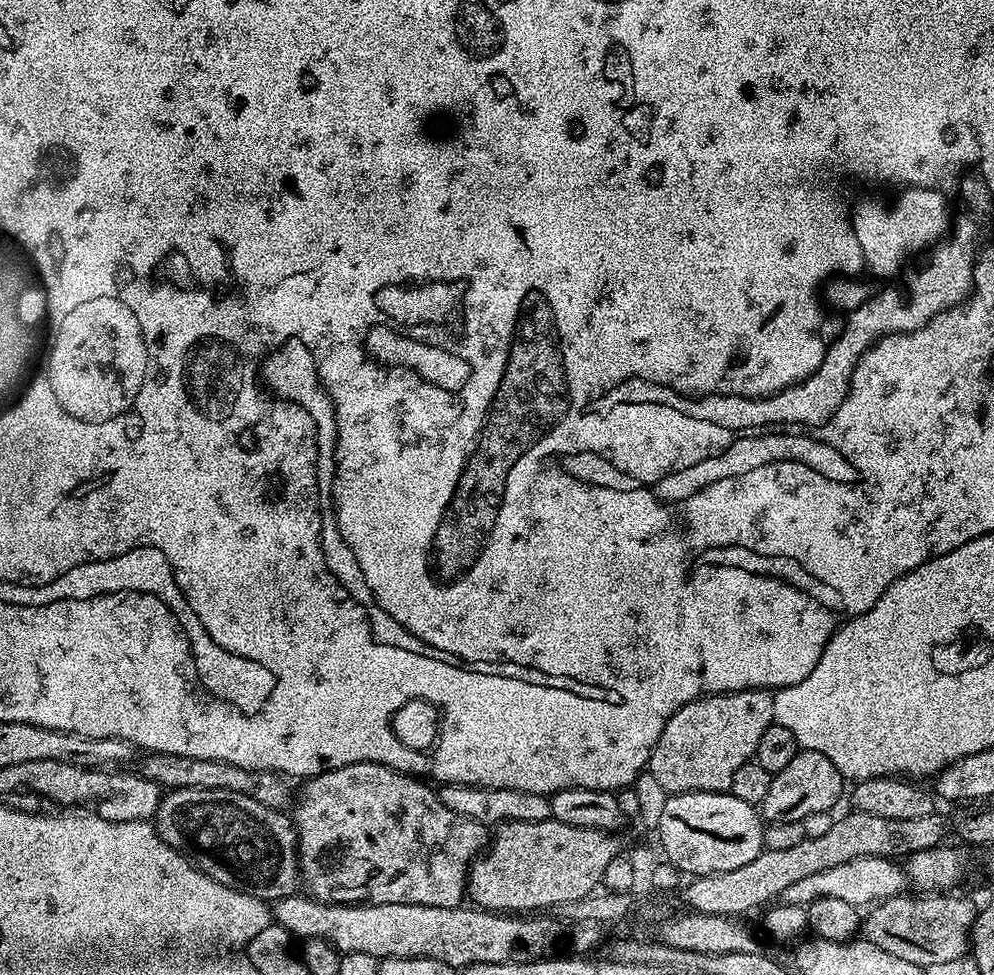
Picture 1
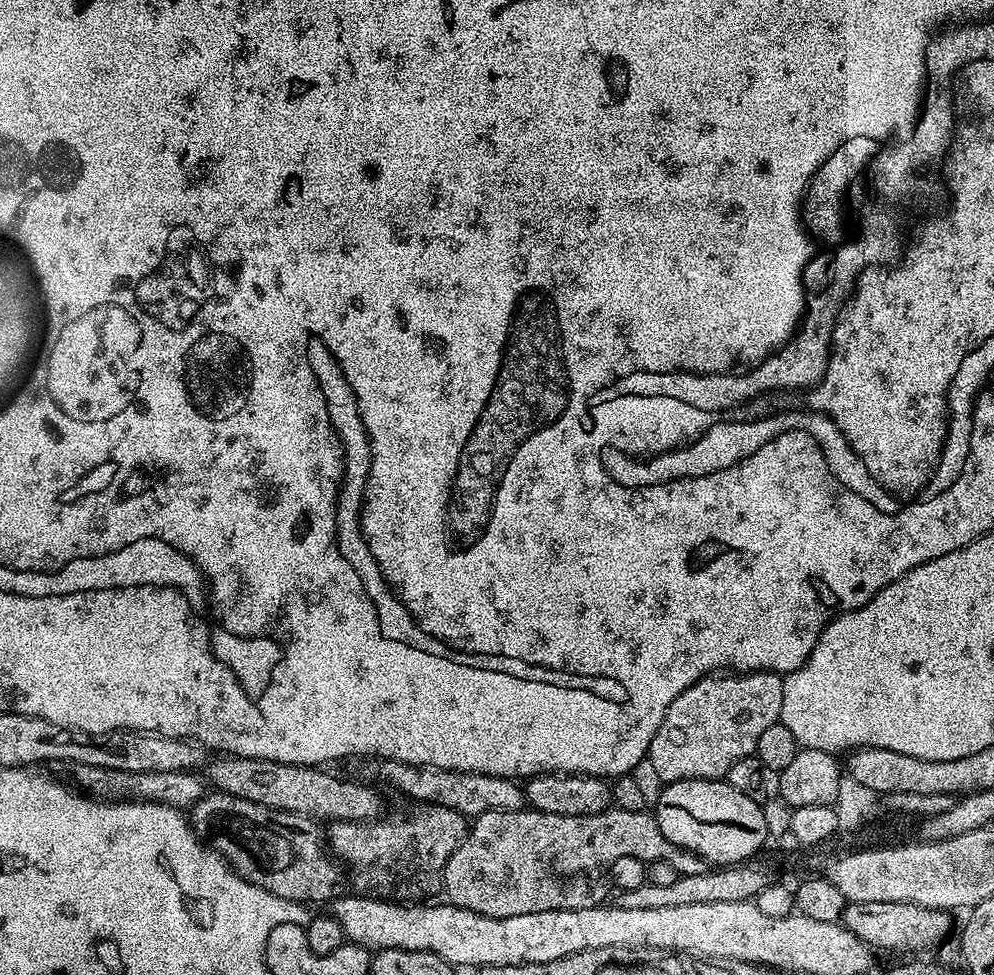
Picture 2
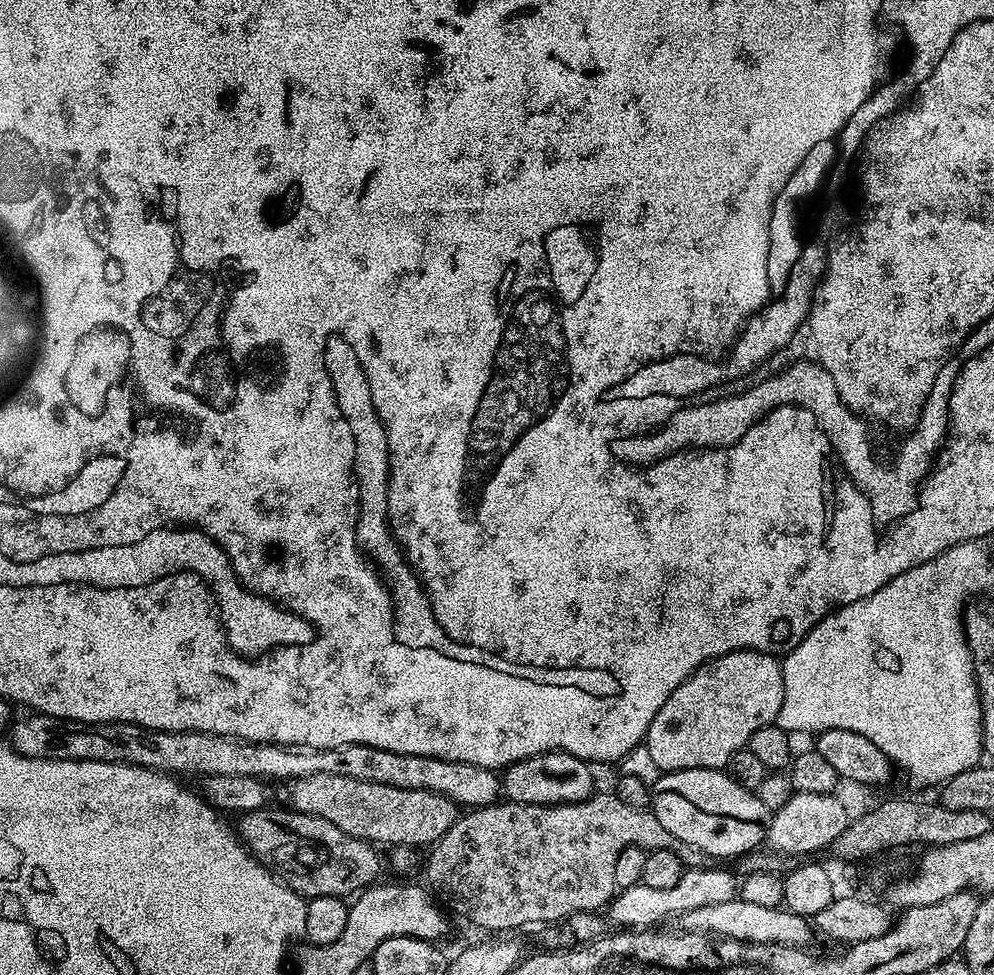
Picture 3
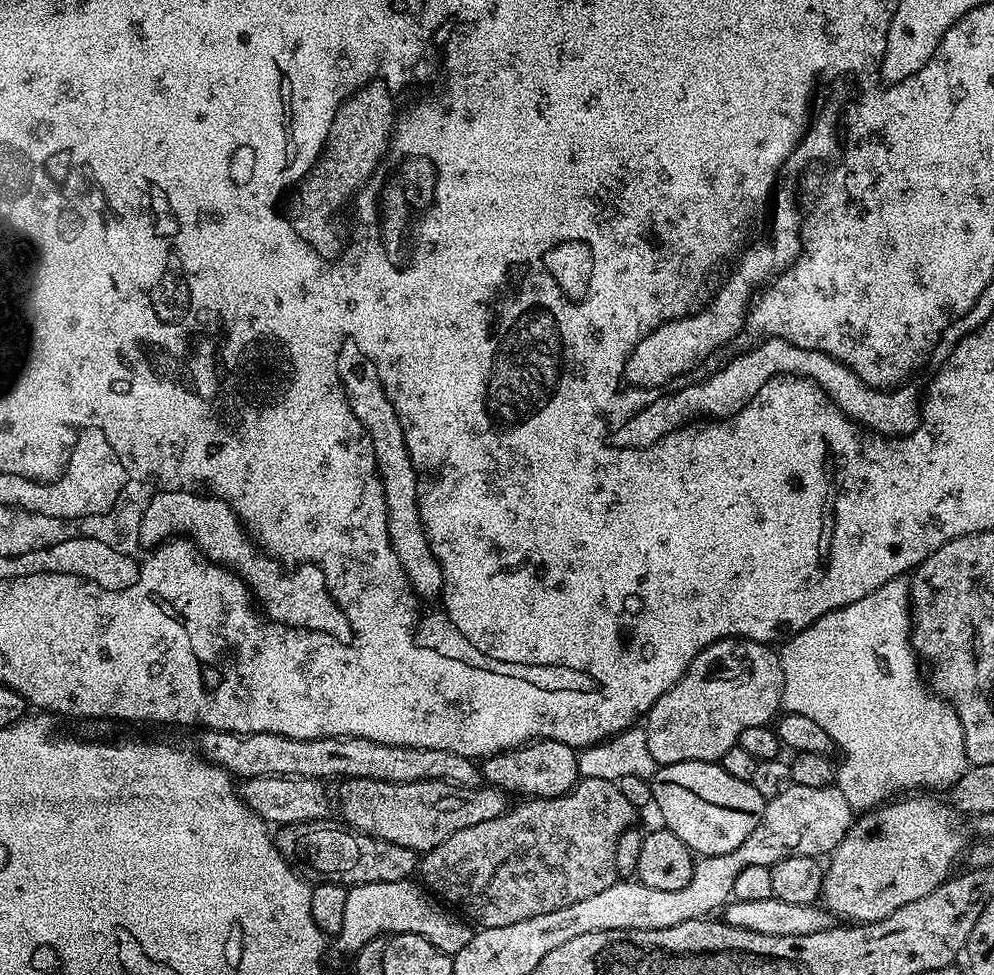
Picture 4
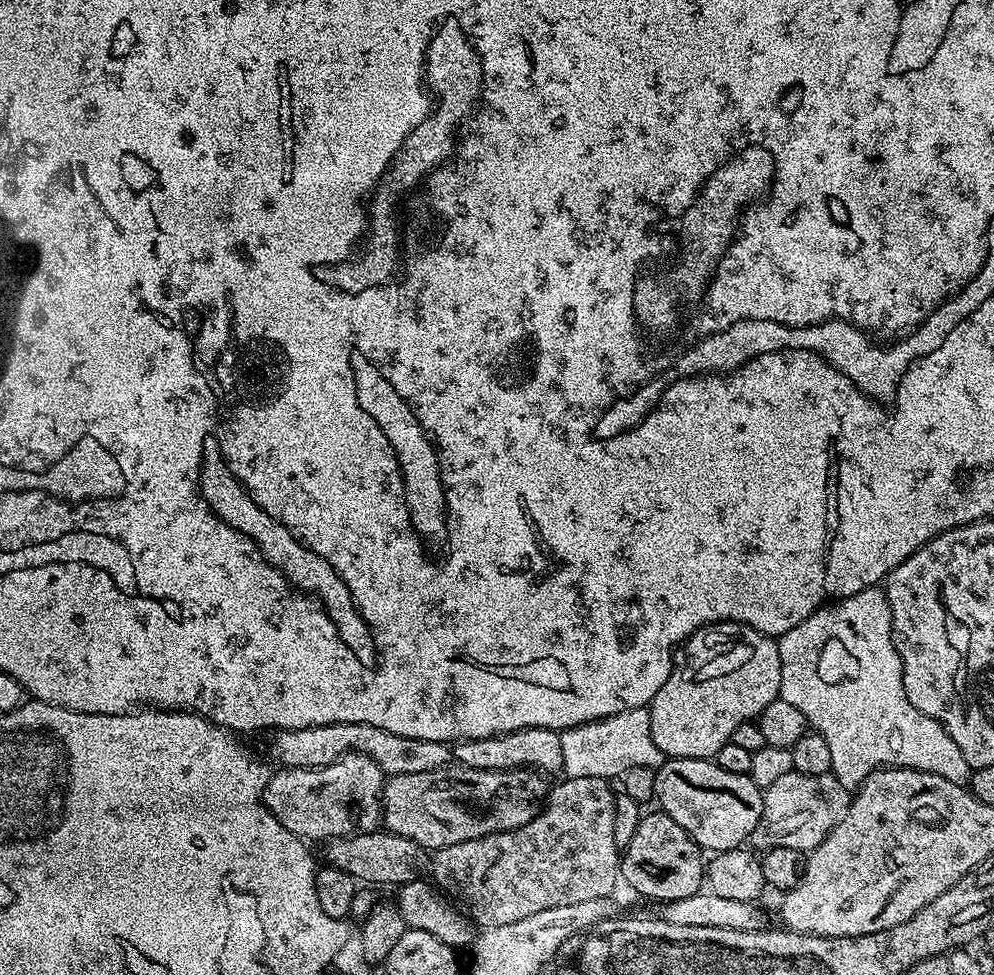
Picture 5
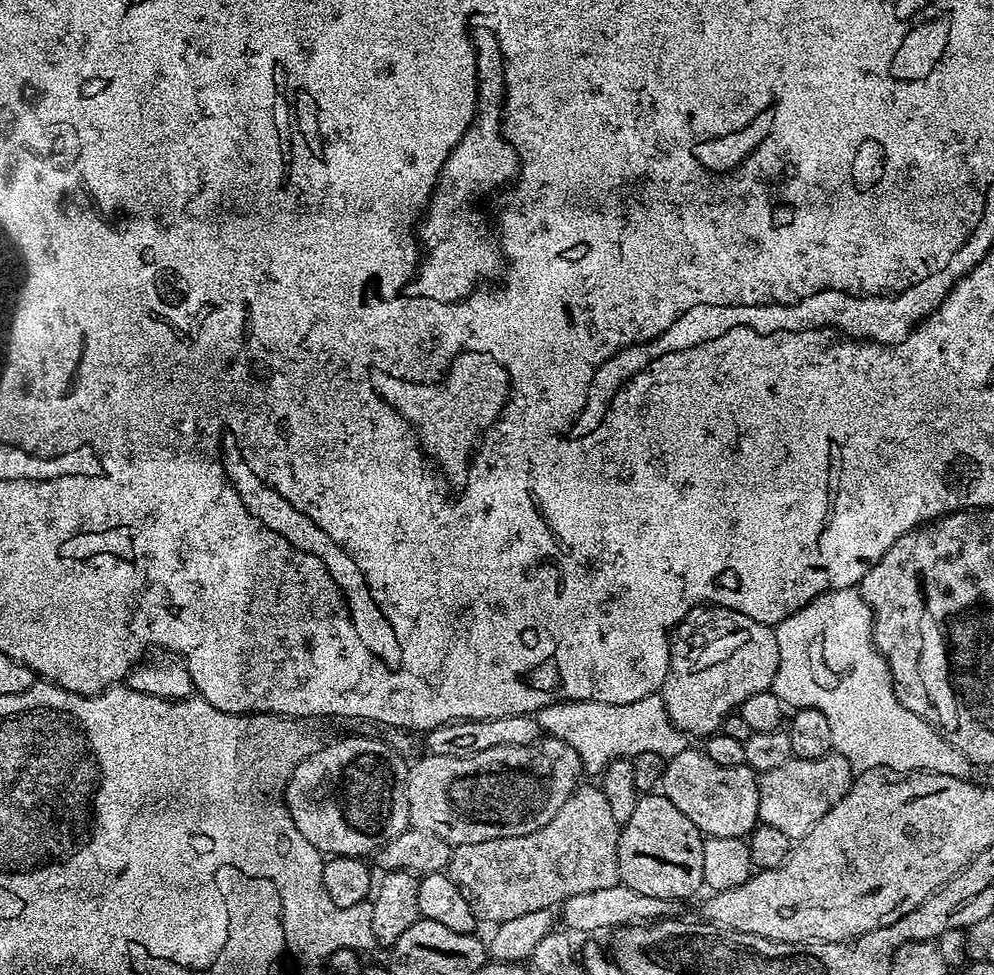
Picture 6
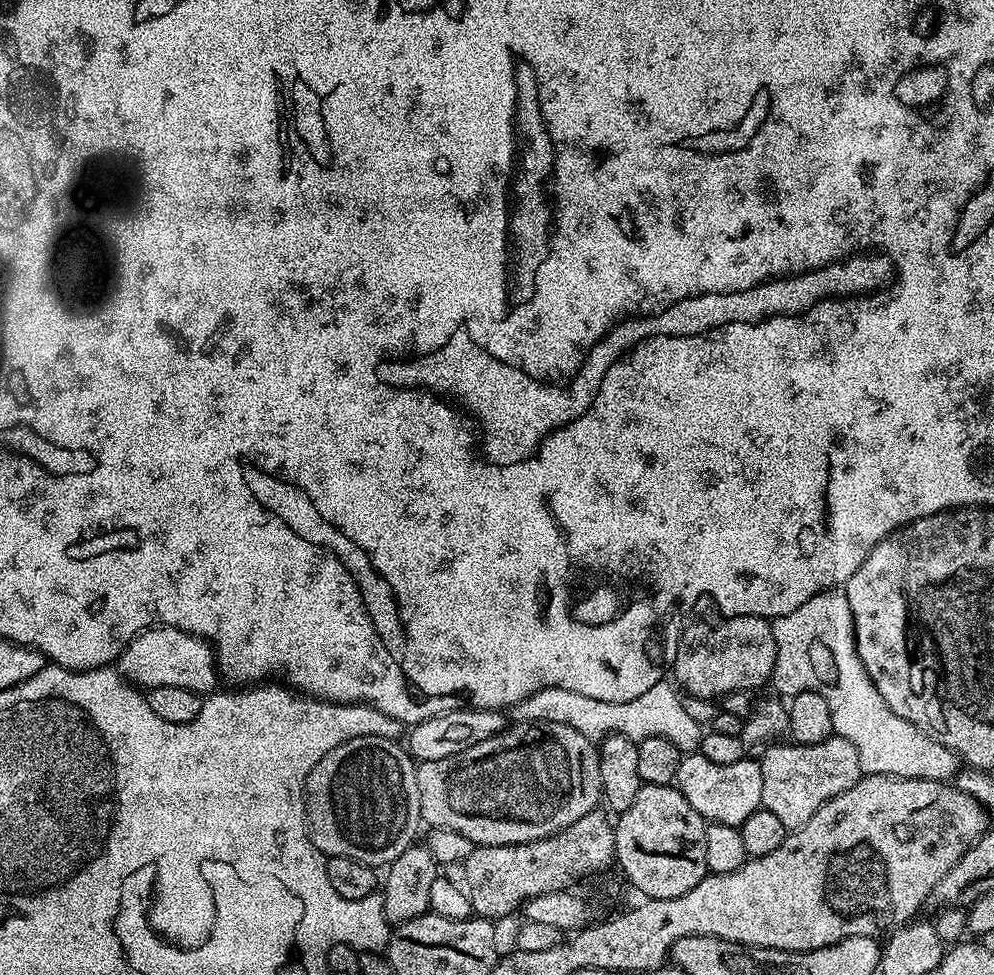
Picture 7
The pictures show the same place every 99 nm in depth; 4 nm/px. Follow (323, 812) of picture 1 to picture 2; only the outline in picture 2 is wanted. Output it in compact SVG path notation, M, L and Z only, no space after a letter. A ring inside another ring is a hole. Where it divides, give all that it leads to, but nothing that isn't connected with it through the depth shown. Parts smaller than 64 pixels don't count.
M417 803L409 812L404 812L401 816L388 816L385 820L381 818L373 818L367 822L362 820L337 820L329 823L326 828L326 843L335 859L346 869L347 875L350 877L350 884L352 884L357 893L361 896L371 896L373 898L392 898L395 897L400 902L420 902L428 896L432 891L439 889L442 884L442 877L444 875L444 867L450 858L450 854L454 850L458 850L458 846L463 842L465 834L467 834L470 827L469 821L460 812L450 810L446 806L438 806L437 804L422 804Z

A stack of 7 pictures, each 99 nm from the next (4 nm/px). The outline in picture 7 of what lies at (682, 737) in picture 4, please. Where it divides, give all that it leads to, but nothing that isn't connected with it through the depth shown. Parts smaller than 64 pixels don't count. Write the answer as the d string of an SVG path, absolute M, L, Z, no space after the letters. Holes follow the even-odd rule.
M699 596L680 629L670 672L676 675L675 683L689 697L716 700L732 691L755 690L767 685L772 679L775 657L772 625L765 617L729 616L719 611L709 596Z

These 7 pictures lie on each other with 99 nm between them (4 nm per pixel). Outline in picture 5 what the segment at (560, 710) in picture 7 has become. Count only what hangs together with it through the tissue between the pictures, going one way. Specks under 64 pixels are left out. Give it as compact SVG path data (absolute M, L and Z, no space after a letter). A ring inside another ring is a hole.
M647 708L626 710L589 724L566 728L560 733L560 741L564 763L562 772L567 778L602 778L612 782L620 777L624 768L646 766L657 769L666 759L658 746L654 746Z

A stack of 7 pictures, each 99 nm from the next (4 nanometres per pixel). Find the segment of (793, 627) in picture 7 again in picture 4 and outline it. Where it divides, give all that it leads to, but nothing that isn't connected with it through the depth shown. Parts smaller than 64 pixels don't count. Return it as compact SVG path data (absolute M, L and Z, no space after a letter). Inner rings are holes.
M901 578L886 582L886 586L878 586L874 594L866 594L866 598L858 598L858 602L850 602L850 606L842 606L833 612L827 612L822 618L818 618L806 630L802 630L796 636L789 636L783 641L779 649L780 665L782 666L782 708L785 713L793 712L802 714L803 717L812 718L818 722L822 729L826 730L833 740L838 752L844 757L836 764L836 779L834 786L842 790L846 802L850 802L853 813L863 814L871 812L899 797L901 794L912 794L917 790L940 790L936 788L951 789L952 783L968 769L968 755L966 754L966 742L962 734L962 722L955 708L942 696L931 691L929 685L920 677L920 668L916 665L917 653L912 647L912 622L914 613L912 611L912 597L910 595L910 584L907 579Z

